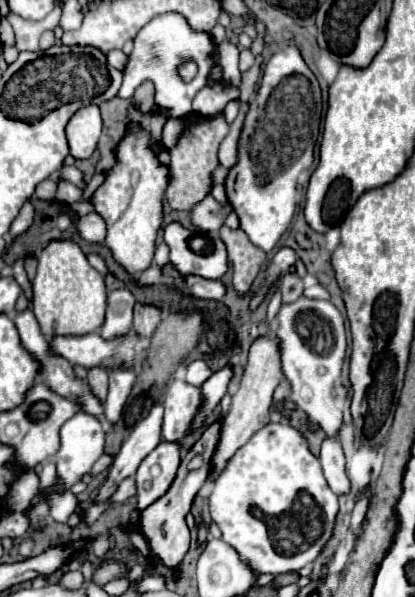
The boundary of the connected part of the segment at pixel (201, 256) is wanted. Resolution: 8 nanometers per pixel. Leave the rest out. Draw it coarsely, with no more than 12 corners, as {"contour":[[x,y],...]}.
{"contour":[[163,227],[169,259],[181,275],[221,279],[225,243],[217,233]]}

